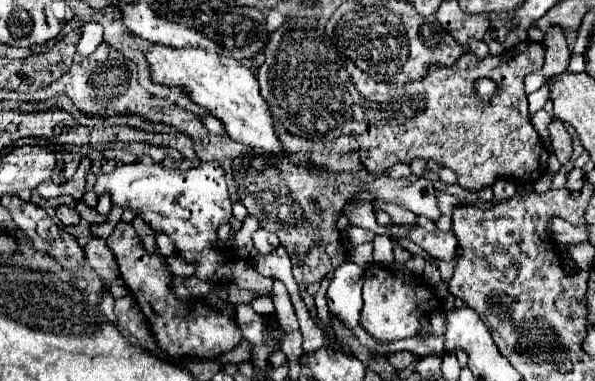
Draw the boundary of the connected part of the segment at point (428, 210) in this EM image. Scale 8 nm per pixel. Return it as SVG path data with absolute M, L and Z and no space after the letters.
M378 174L376 180L368 186L368 190L374 192L378 200L398 202L408 210L412 210L414 214L424 214L430 220L440 216L440 210L436 206L436 196L434 196L436 190L432 188L432 182L426 178L420 178L418 182L410 184L404 178L392 180L388 174Z

